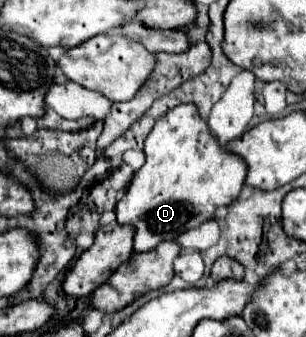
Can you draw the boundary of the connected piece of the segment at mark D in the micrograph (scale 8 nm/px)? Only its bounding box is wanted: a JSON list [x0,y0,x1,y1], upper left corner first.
[116,105,246,253]

